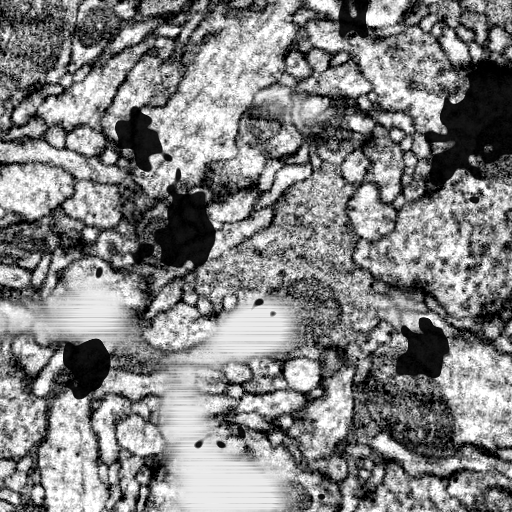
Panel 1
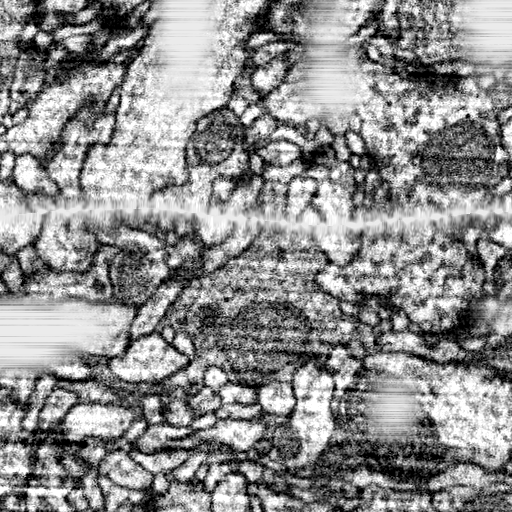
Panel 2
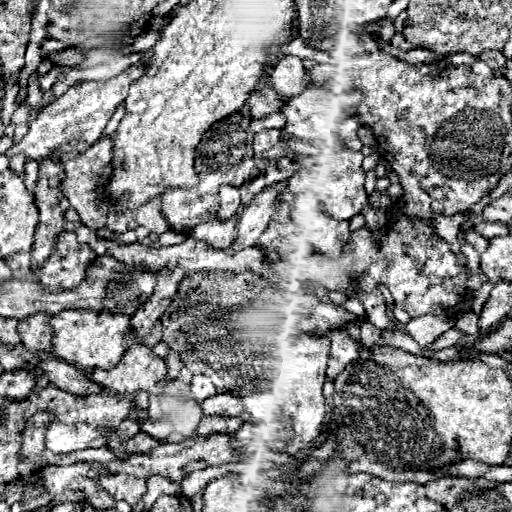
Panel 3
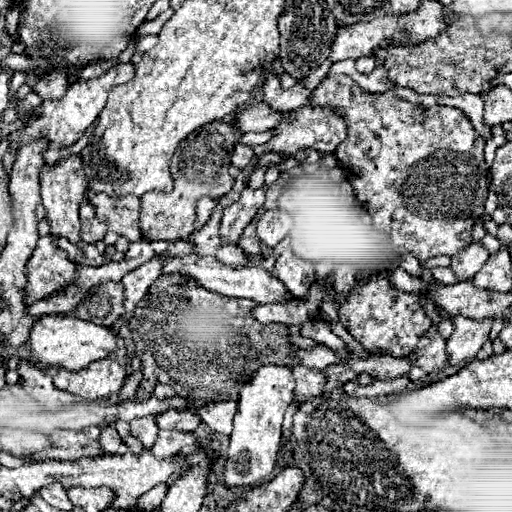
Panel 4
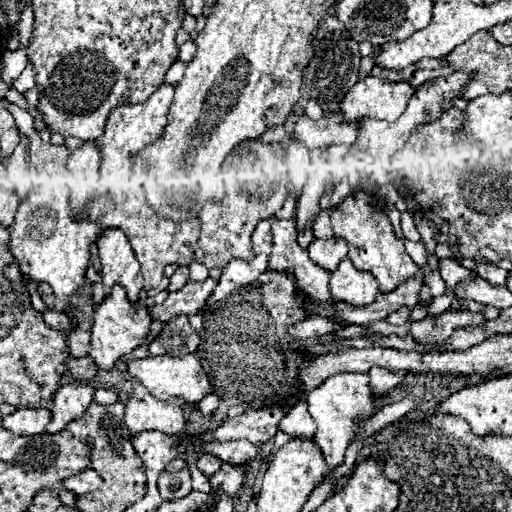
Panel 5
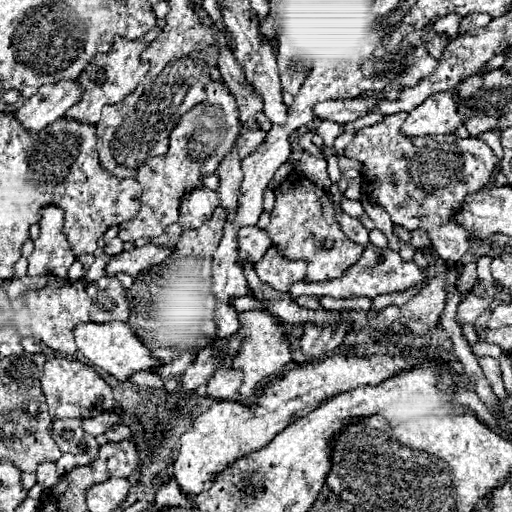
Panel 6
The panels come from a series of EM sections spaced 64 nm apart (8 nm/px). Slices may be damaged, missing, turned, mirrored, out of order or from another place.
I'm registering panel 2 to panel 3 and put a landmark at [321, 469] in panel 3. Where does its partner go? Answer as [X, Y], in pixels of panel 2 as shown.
[328, 479]

